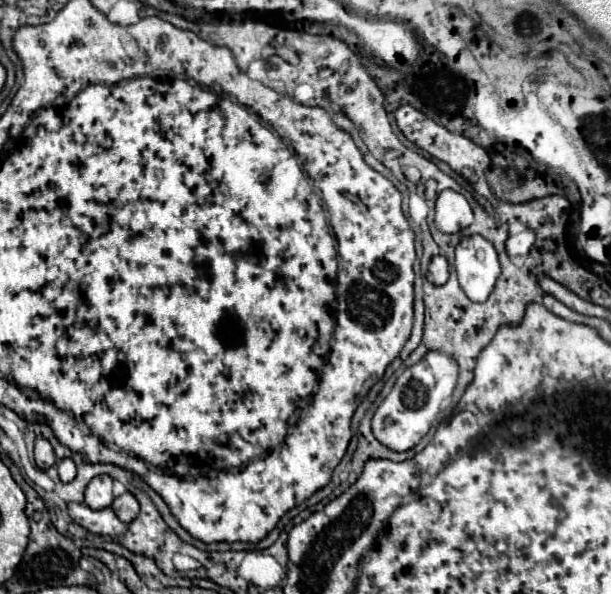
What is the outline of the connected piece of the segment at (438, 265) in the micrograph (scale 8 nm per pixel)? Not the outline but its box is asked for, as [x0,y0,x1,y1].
[428,255,448,285]

